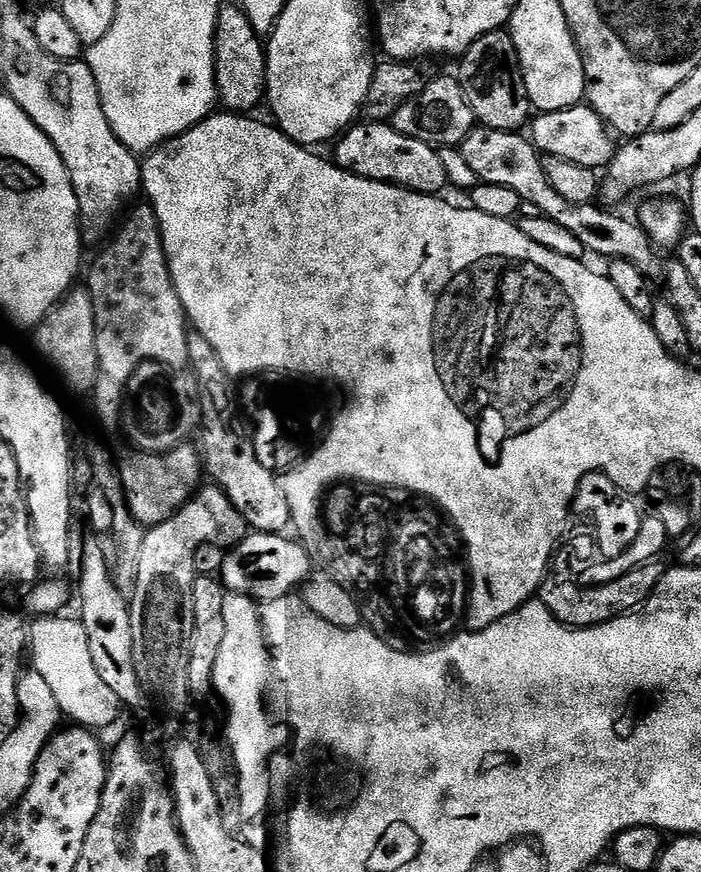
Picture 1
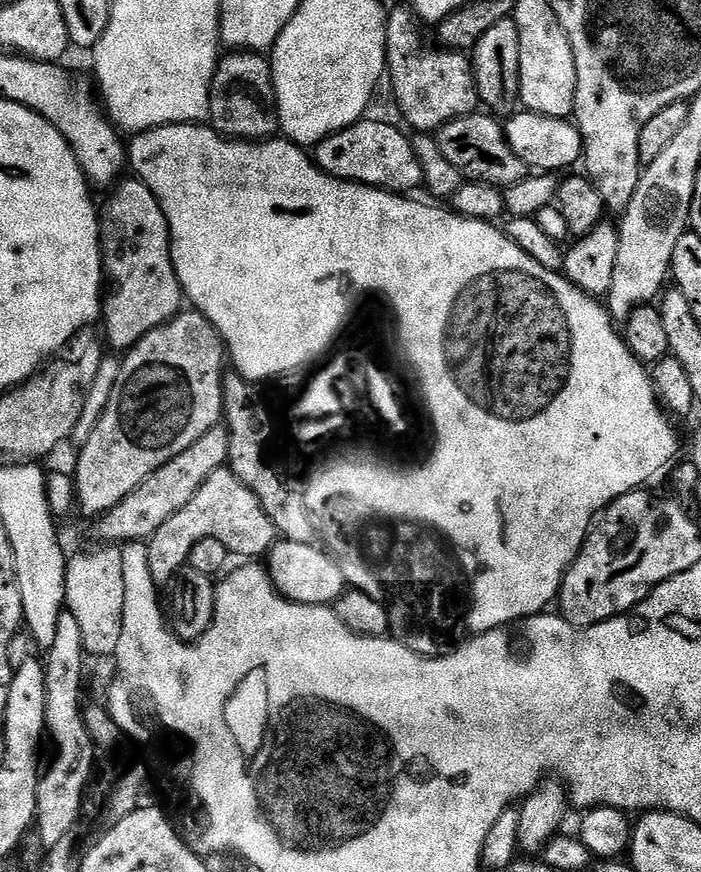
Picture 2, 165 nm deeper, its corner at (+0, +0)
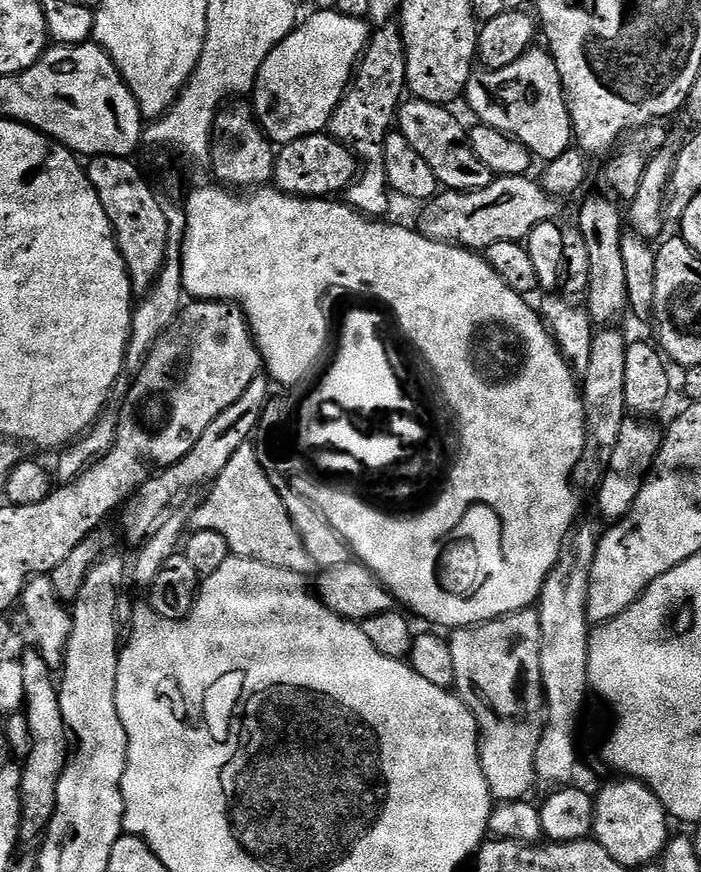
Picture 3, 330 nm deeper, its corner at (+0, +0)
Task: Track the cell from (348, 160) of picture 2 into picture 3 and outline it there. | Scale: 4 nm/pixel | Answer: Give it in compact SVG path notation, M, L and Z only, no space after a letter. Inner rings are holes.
M321 131L291 141L279 149L274 184L285 194L305 198L332 198L347 189L355 180L357 171L356 155L349 150L348 145Z

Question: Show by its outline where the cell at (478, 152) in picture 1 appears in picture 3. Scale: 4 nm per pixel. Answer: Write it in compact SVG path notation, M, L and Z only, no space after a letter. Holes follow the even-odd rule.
M408 98L401 103L398 113L398 130L406 141L430 164L437 176L437 182L445 189L454 192L469 192L475 188L490 186L494 174L482 158L474 152L468 141L469 129L460 125L451 107L431 104L425 100Z

